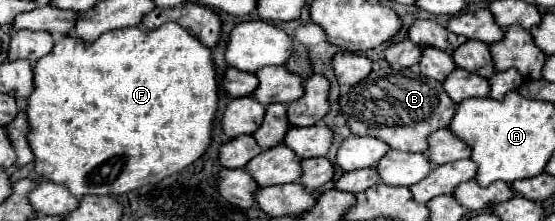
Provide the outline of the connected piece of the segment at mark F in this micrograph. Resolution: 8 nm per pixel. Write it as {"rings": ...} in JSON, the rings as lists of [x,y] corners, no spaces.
{"rings":[[[167,22],[155,30],[147,30],[143,26],[111,30],[111,32],[101,34],[93,42],[83,42],[81,38],[65,36],[63,40],[55,44],[55,48],[47,56],[37,60],[33,72],[35,72],[35,92],[27,98],[27,118],[31,124],[29,144],[35,154],[35,172],[45,180],[67,186],[75,196],[85,196],[85,194],[117,196],[117,194],[125,194],[135,188],[141,188],[145,184],[155,184],[163,180],[165,176],[181,172],[183,168],[193,164],[197,158],[205,154],[207,146],[211,144],[217,106],[219,106],[219,84],[217,84],[217,72],[213,66],[211,50],[175,22]]]}

